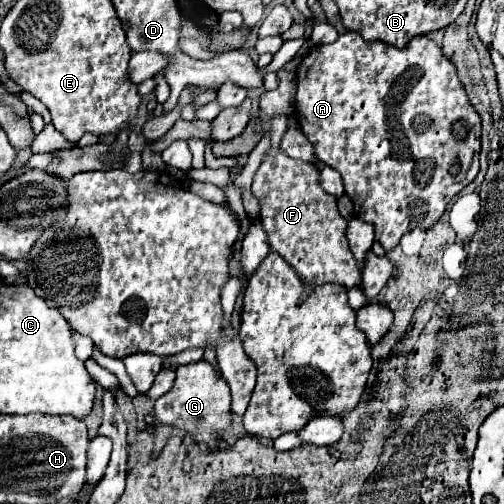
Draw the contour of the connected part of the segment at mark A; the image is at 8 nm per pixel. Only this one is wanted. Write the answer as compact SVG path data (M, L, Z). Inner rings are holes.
M347 31L347 33L339 35L339 39L335 43L315 45L305 55L305 59L297 67L295 75L297 75L295 115L297 115L297 119L303 127L303 133L307 135L309 143L313 145L315 157L341 173L345 193L357 203L357 217L375 225L375 239L383 245L383 249L389 251L389 249L397 247L403 233L407 233L415 227L429 229L435 221L441 219L441 215L445 213L447 203L465 185L469 185L477 177L477 173L479 173L479 161L477 159L479 159L479 151L481 151L481 141L479 141L479 137L481 137L481 117L475 111L475 107L471 105L471 101L467 99L465 87L463 87L463 83L457 75L455 63L449 57L443 55L441 47L435 41L431 41L427 37L415 37L415 39L411 39L411 43L407 47L395 49L395 47L387 47L387 43L379 43L379 41L367 43L357 31Z

